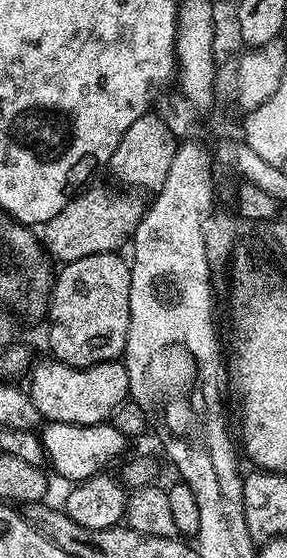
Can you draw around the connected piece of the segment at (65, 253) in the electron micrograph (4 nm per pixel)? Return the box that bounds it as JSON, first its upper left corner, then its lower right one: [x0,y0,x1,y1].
[41,187,145,265]

